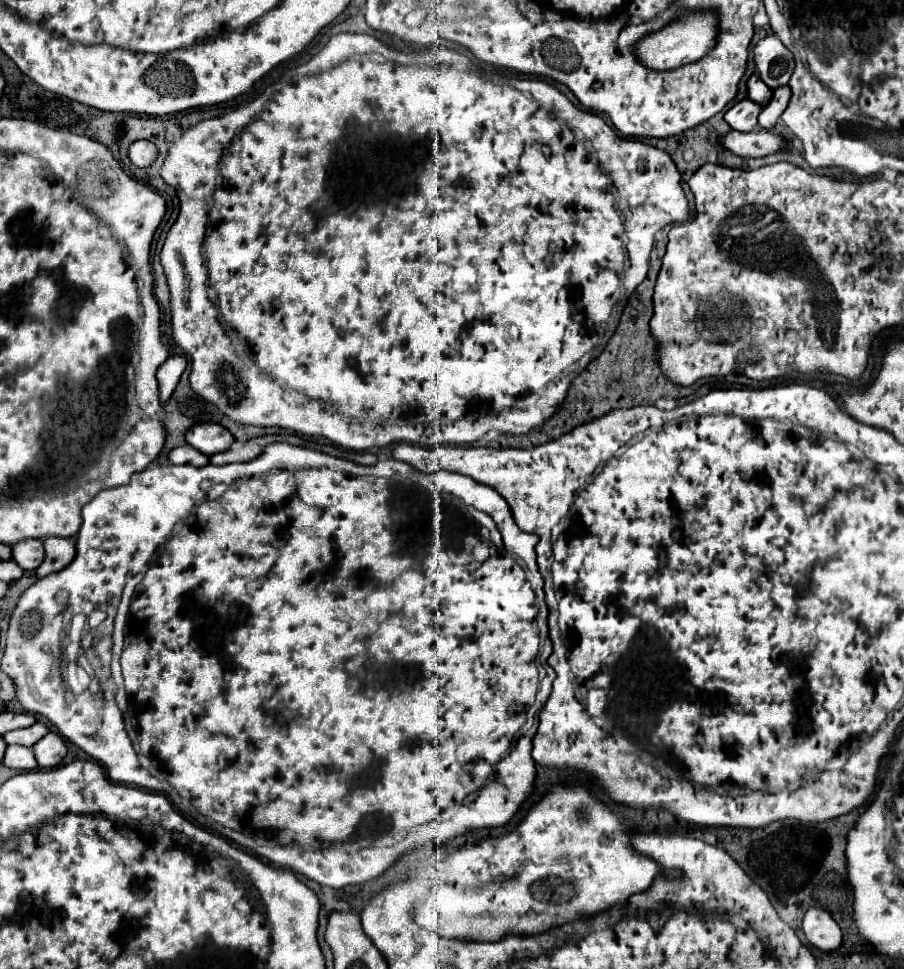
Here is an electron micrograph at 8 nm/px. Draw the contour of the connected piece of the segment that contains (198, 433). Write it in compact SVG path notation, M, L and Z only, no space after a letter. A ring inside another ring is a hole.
M217 423L193 425L185 433L185 439L187 439L187 443L191 447L203 451L205 455L215 455L219 451L225 451L233 443L233 435L225 427L221 427Z

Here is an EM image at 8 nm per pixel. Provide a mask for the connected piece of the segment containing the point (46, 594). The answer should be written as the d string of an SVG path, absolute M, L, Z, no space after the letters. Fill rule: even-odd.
M385 459L385 461L379 461L379 463L375 463L375 465L371 465L371 467L365 467L365 465L359 465L359 464L356 464L356 463L355 463L355 465L357 465L357 467L363 467L363 469L369 469L369 473L371 473L371 475L349 475L349 473L343 473L343 471L341 471L341 469L339 469L339 471L337 471L337 469L327 469L327 467L309 467L309 469L297 469L297 471L287 471L287 469L283 469L283 467L281 467L281 469L271 469L271 475L267 475L267 477L265 477L265 479L261 479L261 477L249 477L249 479L235 479L235 475L233 475L233 471L229 471L229 469L233 469L233 467L229 467L229 465L205 465L205 467L201 467L201 469L199 469L199 467L191 467L191 469L187 469L187 465L185 465L185 471L183 471L183 469L181 469L181 467L177 467L177 465L163 465L163 467L157 467L157 469L159 469L159 471L139 471L139 473L135 473L135 475L133 475L133 477L131 477L131 481L129 481L129 485L123 485L123 487L115 487L115 489L103 489L103 491L101 491L101 493L99 493L99 495L97 495L97 497L95 497L95 499L91 499L91 503L87 503L87 505L85 505L85 507L83 507L83 525L81 525L81 529L79 529L79 533L77 533L77 555L75 555L75 559L73 559L73 561L71 561L71 563L69 563L69 565L67 565L67 567L65 567L65 569L61 569L61 571L57 571L57 573L51 573L51 575L47 575L47 577L43 577L43 579L37 579L37 581L35 581L35 583L33 583L33 585L31 585L31 587L29 587L29 589L27 589L27 591L25 591L25 593L23 593L23 595L21 595L21 599L19 599L19 603L17 603L17 607L15 607L15 611L13 611L13 615L11 615L11 623L9 623L9 631L7 631L7 649L5 649L5 655L3 655L3 661L1 661L1 669L3 669L3 671L5 671L5 673L7 673L7 675L9 675L9 677L11 677L11 679L13 679L13 683L15 683L15 693L17 693L17 701L19 701L19 703L21 703L21 707L23 707L23 709L25 709L25 711L27 711L27 713L33 713L33 715L43 715L43 717L45 717L45 719L49 719L49 721L51 721L51 723L53 723L53 725L55 725L55 727L57 727L57 731L59 731L59 735L61 735L61 737L65 737L65 739L67 739L67 741L71 741L71 743L73 743L73 745L77 745L77 747L79 747L79 749L83 749L83 751L85 751L85 753L87 753L87 755L91 755L91 757L93 757L93 759L95 759L95 761L99 761L99 763L101 763L101 765L103 765L103 767L105 767L105 771L107 771L107 775L109 775L109 779L111 779L111 781L115 781L115 783L125 783L125 785L135 785L135 787L143 787L143 789L153 789L153 791L162 791L162 792L164 792L164 794L165 794L165 793L167 793L167 797L168 797L168 798L169 798L169 800L170 800L170 801L171 801L171 802L172 802L172 804L173 804L173 805L174 805L174 806L175 806L175 807L176 807L176 809L177 809L177 810L178 810L178 809L179 809L179 805L180 805L180 803L181 803L181 805L182 805L182 801L185 801L185 799L189 799L189 801L191 801L191 803L193 803L193 807L195 807L195 809L197 809L197 811L201 811L201 813L203 813L203 815L207 815L207 817L209 817L209 819L213 819L213 821L217 821L217 823L221 823L221 825L223 825L223 827L219 827L219 825L215 825L215 823L211 823L211 825L210 825L210 827L211 827L211 828L212 828L212 829L213 829L213 830L214 830L214 831L215 831L215 832L216 832L216 833L217 833L217 834L219 834L219 835L221 835L221 836L223 836L223 837L225 837L225 838L227 838L227 839L228 839L228 840L229 840L229 841L231 841L231 842L233 842L233 843L235 843L235 844L237 844L237 845L238 845L238 846L240 846L240 847L242 847L242 848L244 848L244 849L249 849L249 851L253 851L253 853L257 853L257 855L261 855L261 857L265 857L265 859L267 859L267 861L269 861L269 863L273 863L273 865L275 865L275 867L287 867L287 869L291 869L291 871L297 871L297 873L301 873L301 875L305 875L305 877L309 877L309 879L313 879L313 881L317 881L317 883L319 883L319 885L329 885L329 887L335 887L335 889L341 889L341 887L345 887L345 885L357 885L357 883L365 883L365 881L371 881L371 879L375 879L375 877L379 877L379 875L381 875L381 873L383 873L383 871L386 871L386 870L387 870L387 869L388 869L388 868L389 868L389 867L390 867L390 866L391 866L391 865L392 865L392 864L393 864L393 863L394 863L394 862L395 862L395 861L396 861L396 860L398 860L398 859L399 859L399 857L401 857L401 856L402 856L402 855L403 855L403 854L405 854L405 853L407 853L407 852L408 852L408 851L411 851L411 849L415 849L415 847L419 847L419 845L425 845L425 843L429 843L429 842L432 842L432 843L433 843L433 844L434 844L434 845L438 845L438 846L440 846L440 845L441 845L441 844L442 844L442 845L444 845L444 844L445 844L445 843L446 843L446 842L447 842L447 841L449 841L449 839L453 839L453 837L459 837L459 835L465 835L465 833L469 833L469 831L477 831L477 829L491 829L491 827L503 827L503 825L507 825L507 823L509 823L509 821L511 821L511 819L513 819L513 817L515 817L515 813L517 813L517 811L519 811L519 807L521 807L521 803L523 803L523 801L525 801L525 799L527 799L527 797L529 797L529 795L531 795L531 791L533 791L533 781L535 781L535 761L533 761L533 757L531 757L531 739L533 739L533 735L535 735L535 727L531 727L531 729L527 729L527 733L523 733L523 735L521 735L521 737L519 737L519 739L517 739L517 743L515 743L515 747L513 747L513 751L511 751L511 753L509 753L509 755L507 755L507 757L505 757L505 759L501 759L501 757L503 757L503 755L505 755L505 753L507 753L507 749L509 749L509 747L511 747L511 741L513 741L513 737L515 737L515 733L517 733L517 731L519 731L519 729L521 729L521 727L523 727L523 725L525 725L525 719L527 719L527 709L529 709L529 707L531 707L531 705L533 705L533 701L535 701L535 697L536 697L536 694L537 694L537 685L539 685L539 677L538 677L538 675L539 675L539 672L538 672L538 668L537 668L537 663L536 663L536 662L537 662L537 659L536 659L536 658L537 658L537 649L539 649L539 661L547 661L547 657L549 657L549 655L551 655L551 639L549 639L549 633L547 633L547 613L549 613L549 611L547 611L547 605L545 605L545 599L543 599L543 577L541 577L541 573L539 573L539 569L537 569L537 563L535 563L535 545L537 545L537 541L539 541L539 537L537 537L537 535L535 535L535 533L523 533L523 531L521 531L521 529L519 529L519 527L517 527L517 523L515 523L515 521L513 521L513 515L511 515L511 509L509 509L509 505L507 505L507 501L505 501L505 499L503 499L503 497L501 497L501 495L499 495L499 493L497 493L497 491L495 491L495 489L493 489L493 487L487 487L487 485L481 485L481 483L477 483L477 481L473 481L473 479L469 479L469 477L463 477L463 475L457 475L457 473L449 473L449 471L437 471L437 473L433 473L433 475L427 475L427 473L421 473L421 471L417 471L417 469L413 469L413 467L411 467L411 465L407 465L407 463L401 463L401 461L395 461L395 459ZM215 483L233 483L233 485L229 485L229 489L227 489L227 491L225 491L225 493L223 493L223 495L221 495L221 497L219 497L219 499L217 499L217 501L207 501L207 503L203 503L203 501L205 501L205 499L207 499L207 493L209 493L209 489L211 489L211 485L215 485ZM195 505L196 505L196 510L197 510L197 511L195 511L195 515L197 515L197 535L189 535L189 531L181 531L181 533L179 533L179 535L173 535L173 537L171 537L171 539L169 539L169 541L167 541L167 543L165 543L165 545L163 545L163 547L161 547L161 549L159 549L159 553L157 553L157 557L155 557L155 561L153 561L153 565L151 565L151 567L149 567L149 571L147 571L147 569L148 569L148 567L147 567L147 566L148 566L148 565L149 565L149 563L150 563L150 561L151 561L151 559L152 559L152 557L153 557L153 553L155 553L155 547L159 547L159 543L163 543L163 539L167 539L167 535L171 535L171 531L173 531L173 525L175 525L175 523L177 523L177 521L181 521L181 520L182 520L182 519L185 519L185 518L186 518L186 517L187 517L187 516L188 516L188 515L189 515L189 514L190 514L190 512L191 512L191 511L192 511L192 510L193 510L193 508L194 508L194 507L195 507ZM471 508L475 508L475 509L476 509L476 510L477 510L477 511L483 511L483 513L487 513L487 515L489 515L489 517L491 517L491 519L493 519L493 521L495 521L495 525L497 525L497 529L499 529L499 533L501 533L501 537L503 537L503 543L505 543L505 549L507 549L507 553L509 553L509 555L507 555L507 553L505 553L505 551L501 551L501 549L499 549L499 547L495 547L495 545L493 545L493 543L491 543L491 537L490 537L490 532L489 532L489 530L488 530L488 529L487 529L487 528L486 528L486 527L484 527L484 525L483 525L483 524L481 524L481 523L477 523L477 521L475 521L475 519L473 519L473 515L471 515L471 513L469 513L469 510L470 510L470 509L471 509ZM511 555L515 555L515 557L519 557L519 559L521 559L521 565L523 565L523 569L525 569L525 571L527 571L527 577L525 577L525 571L523 571L523 569L521 569L521 567L519 567L519 565L517 565L517 563L515 563L515 559L513 559L513 557L511 557ZM93 609L101 609L101 611L105 611L105 613L107 613L107 619L105 619L105 621L103 621L103 623L101 623L101 625L99 625L99 627L97 627L97 631L93 631L93 651L95 651L95 665L97 665L97 667L95 667L95 675L97 675L97 679L99 679L99 681L101 681L101 685L103 685L103 693L95 693L95 695L93 695L93 693L90 693L90 691L89 691L89 690L88 690L88 688L89 688L89 684L90 684L90 681L91 681L91 678L90 678L90 676L89 676L89 674L88 674L88 673L87 673L87 672L86 672L86 671L85 671L85 670L84 670L84 669L83 669L83 668L82 668L82 667L81 667L81 666L79 666L79 665L78 665L78 663L77 663L77 658L78 658L78 657L79 657L79 655L80 655L80 653L81 653L81 651L82 651L82 649L81 649L81 646L80 646L80 643L79 643L79 642L77 642L77 643L71 643L71 642L69 642L69 641L68 641L68 638L67 638L67 633L66 633L66 632L65 632L65 633L64 633L64 632L63 632L63 631L64 631L64 623L65 623L65 622L67 622L67 620L66 620L66 618L67 618L67 617L70 617L70 616L72 616L72 615L73 615L73 613L84 613L84 614L85 614L85 616L88 616L88 615L89 615L89 614L90 614L90 613L91 613L91 611L93 611ZM468 795L473 795L473 801L471 801L471 803L465 803L465 798L466 798L466 797L467 797L467 796L468 796ZM263 829L281 829L281 831L291 831L291 835L293 835L293 837L294 837L294 839L293 839L293 841L292 841L292 842L291 842L291 843L292 843L292 844L289 844L289 845L287 845L287 846L286 846L286 845L283 845L283 846L282 846L282 845L280 845L280 844L278 844L278 843L277 843L277 842L276 842L276 841L274 841L274 840L273 840L273 839L272 839L272 838L270 838L270 837L269 837L269 836L268 836L268 835L266 835L266 834L265 834L265 832L263 832L263 831L262 831L262 830L263 830Z

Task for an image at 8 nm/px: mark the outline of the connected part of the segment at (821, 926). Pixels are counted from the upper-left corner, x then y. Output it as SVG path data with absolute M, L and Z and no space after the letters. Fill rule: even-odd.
M811 907L805 913L805 937L821 951L835 951L841 947L841 929L835 919L821 907Z

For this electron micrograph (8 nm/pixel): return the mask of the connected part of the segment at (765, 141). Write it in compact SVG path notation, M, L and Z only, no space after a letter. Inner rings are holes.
M755 129L751 133L741 131L729 131L719 137L719 145L739 157L765 157L769 153L775 153L783 147L783 137L773 135L765 129Z

